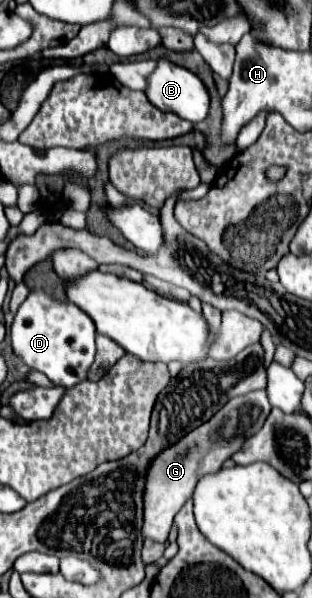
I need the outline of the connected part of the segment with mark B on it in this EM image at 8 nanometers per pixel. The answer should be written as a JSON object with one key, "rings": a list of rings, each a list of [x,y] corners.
{"rings":[[[162,57],[156,63],[154,73],[150,73],[150,77],[146,79],[148,87],[146,87],[146,97],[150,103],[154,103],[160,111],[168,111],[168,113],[176,113],[182,119],[188,119],[192,123],[200,123],[208,117],[208,105],[210,105],[210,97],[208,91],[204,87],[204,83],[200,81],[198,75],[194,75],[192,71],[188,71],[186,67],[180,67],[176,63],[172,63],[170,59]]]}

